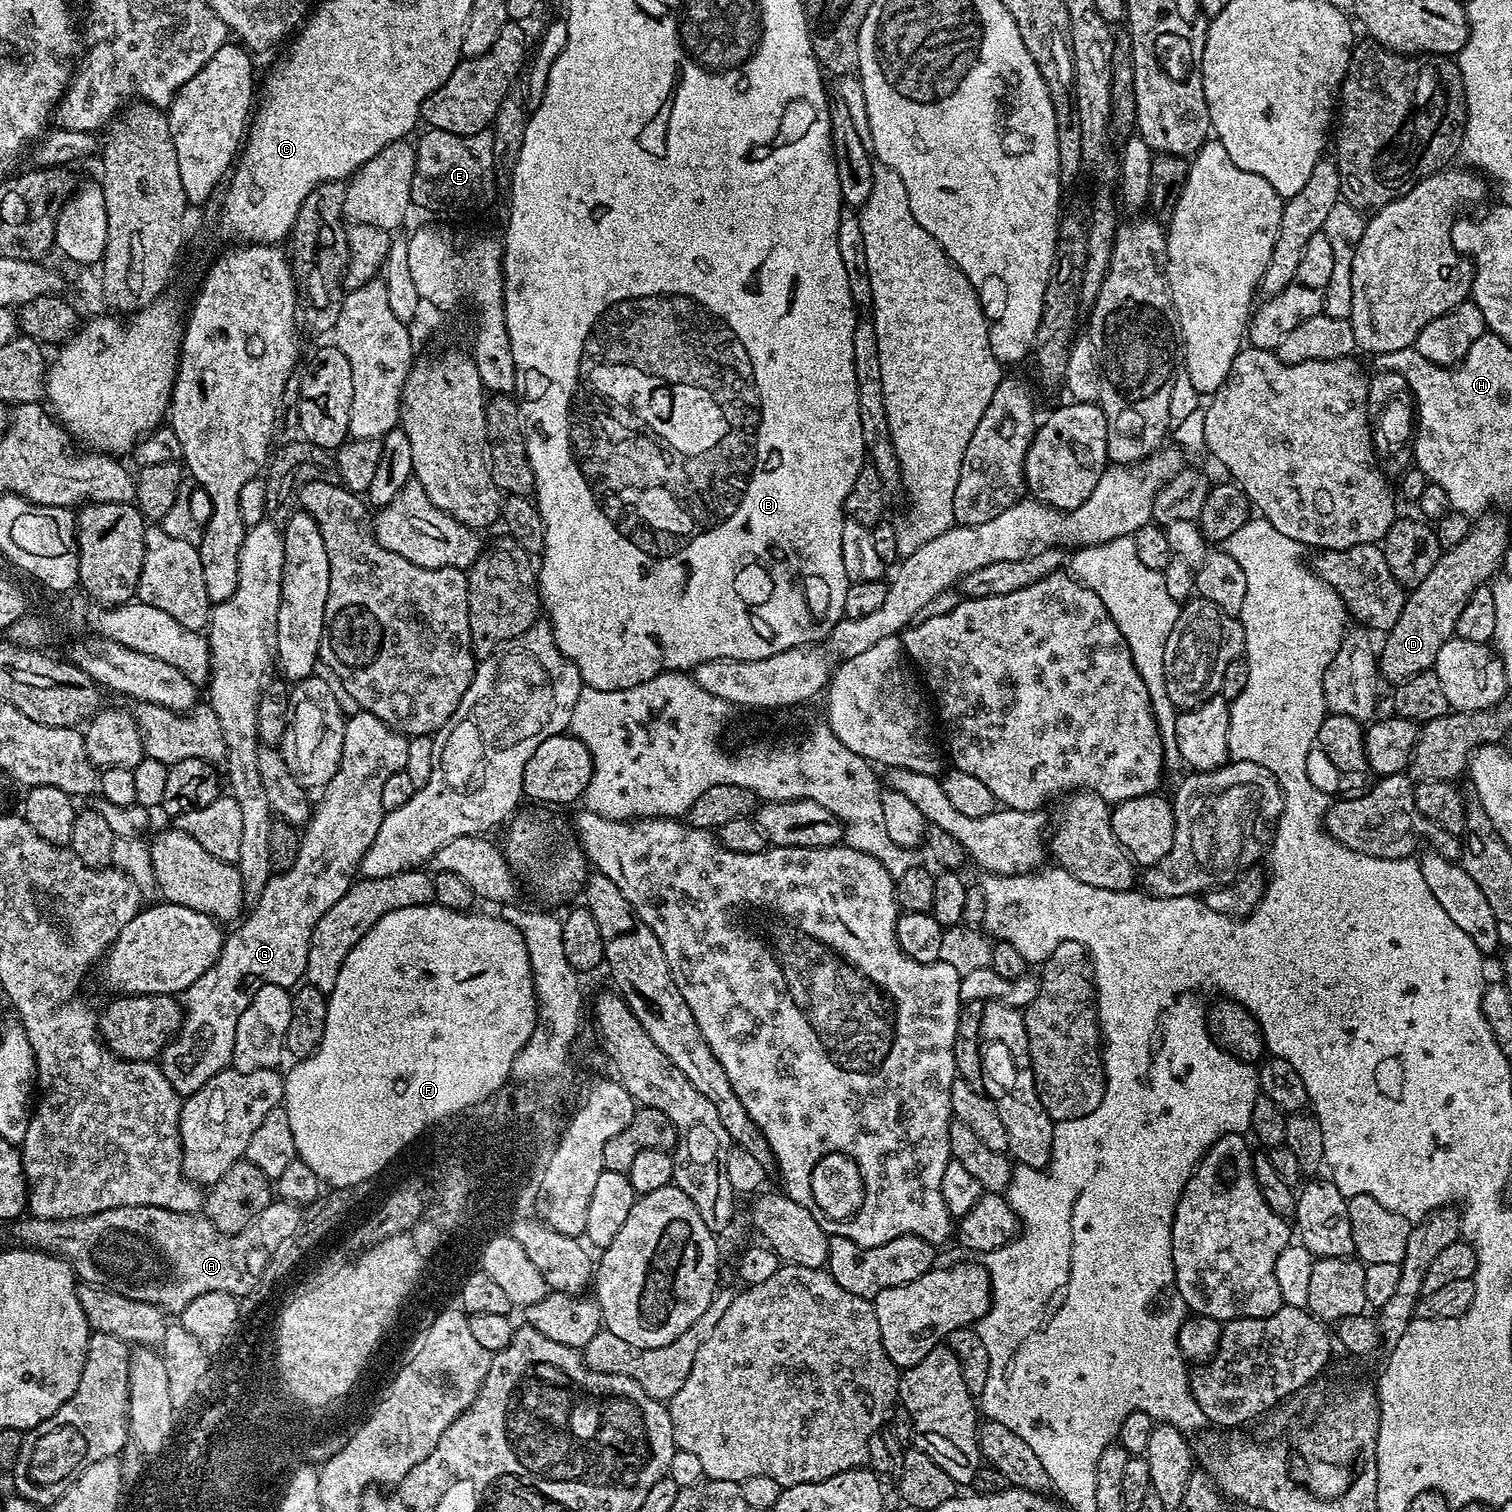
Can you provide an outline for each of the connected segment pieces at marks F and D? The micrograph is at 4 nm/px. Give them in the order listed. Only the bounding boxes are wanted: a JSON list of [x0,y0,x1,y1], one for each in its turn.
[[282,902,536,1188],[1378,514,1510,682]]

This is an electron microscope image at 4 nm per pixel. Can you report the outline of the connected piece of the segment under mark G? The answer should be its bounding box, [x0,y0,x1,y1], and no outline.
[158,711,409,1098]

